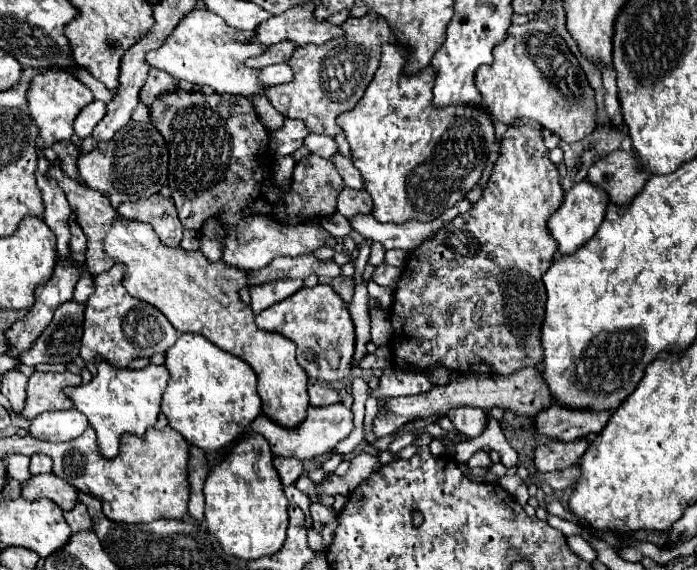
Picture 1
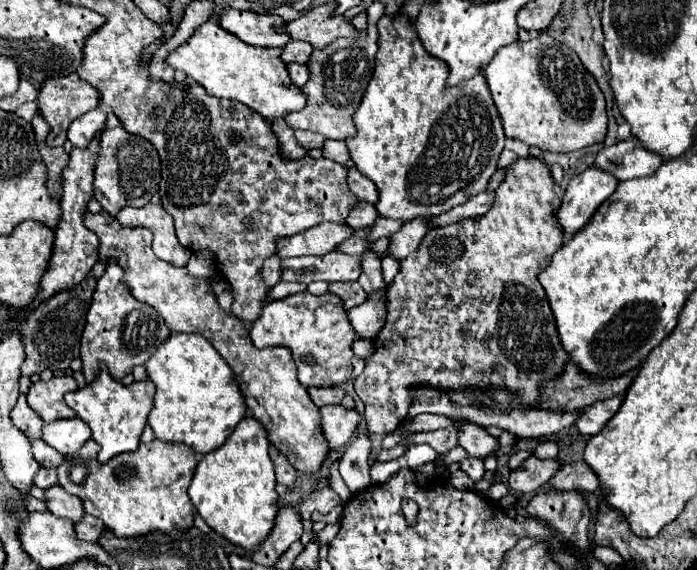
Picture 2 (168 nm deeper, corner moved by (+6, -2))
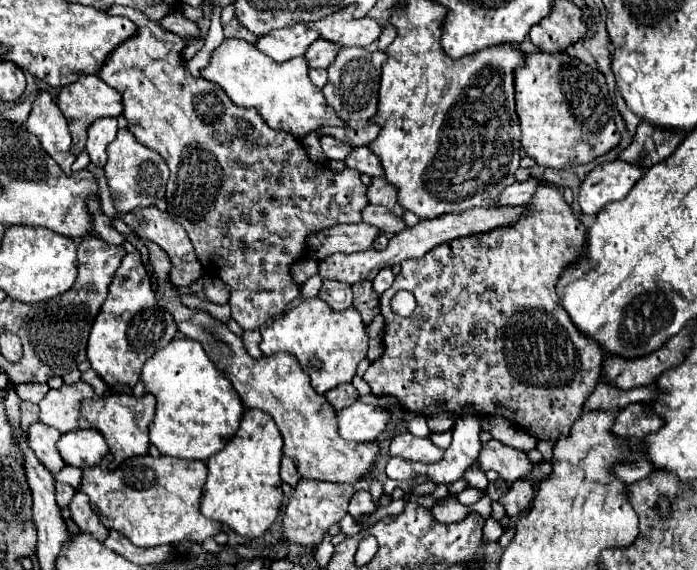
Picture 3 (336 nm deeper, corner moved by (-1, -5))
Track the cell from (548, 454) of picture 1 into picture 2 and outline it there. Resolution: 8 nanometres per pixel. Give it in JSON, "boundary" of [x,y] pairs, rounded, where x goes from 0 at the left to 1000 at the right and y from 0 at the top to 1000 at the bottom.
{"boundary":[[[763,798],[743,823],[732,830],[729,854],[740,865],[763,865],[775,858],[780,847],[786,847],[801,823],[803,823],[803,812],[798,805],[778,809],[769,798]]]}

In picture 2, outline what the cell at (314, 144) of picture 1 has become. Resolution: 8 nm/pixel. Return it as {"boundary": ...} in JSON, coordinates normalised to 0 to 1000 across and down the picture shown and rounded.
{"boundary":[[[471,244],[465,251],[462,268],[465,268],[465,275],[471,275],[471,279],[476,279],[482,286],[491,286],[491,289],[496,289],[502,282],[502,268],[499,268],[499,258],[496,258],[494,247],[476,247],[476,244]]]}

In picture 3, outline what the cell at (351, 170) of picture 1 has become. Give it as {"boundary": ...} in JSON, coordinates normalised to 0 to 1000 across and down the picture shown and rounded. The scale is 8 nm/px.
{"boundary":[[[532,312],[532,326],[527,330],[527,347],[529,358],[544,358],[558,365],[567,379],[578,379],[578,365],[572,365],[572,358],[567,358],[570,351],[570,330],[555,323],[555,316],[549,312]]]}

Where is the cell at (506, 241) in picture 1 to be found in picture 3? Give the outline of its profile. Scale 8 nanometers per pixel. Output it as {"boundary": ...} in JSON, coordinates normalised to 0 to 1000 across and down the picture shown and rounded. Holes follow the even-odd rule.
{"boundary":[[[776,319],[753,365],[756,368],[750,372],[750,379],[745,379],[745,386],[733,396],[710,400],[704,407],[693,407],[693,411],[681,411],[681,414],[667,414],[659,421],[647,421],[647,425],[633,428],[630,435],[621,435],[618,442],[613,442],[613,449],[607,449],[607,456],[581,456],[575,463],[575,481],[567,488],[564,502],[552,516],[544,519],[547,551],[552,554],[552,589],[549,589],[552,618],[547,628],[541,628],[527,646],[527,653],[521,660],[521,667],[532,677],[535,695],[564,695],[587,723],[607,726],[607,730],[621,730],[630,723],[647,723],[647,726],[656,723],[659,726],[664,716],[679,716],[684,726],[722,730],[722,733],[733,737],[736,744],[750,747],[756,758],[762,758],[773,772],[776,768],[802,772],[802,768],[813,765],[813,754],[834,726],[836,705],[854,684],[854,677],[859,670],[859,649],[862,649],[862,635],[865,635],[865,618],[859,618],[859,607],[854,604],[854,596],[842,596],[839,589],[831,589],[831,579],[822,575],[819,558],[813,554],[813,547],[808,544],[808,537],[796,516],[799,488],[834,442],[834,432],[839,425],[839,400],[822,379],[822,368],[816,365],[816,358],[808,351],[808,344],[802,340],[802,333],[793,323]],[[572,509],[587,509],[598,526],[598,540],[593,544],[593,551],[587,558],[575,558],[561,544],[558,530],[561,530],[564,516]]]}

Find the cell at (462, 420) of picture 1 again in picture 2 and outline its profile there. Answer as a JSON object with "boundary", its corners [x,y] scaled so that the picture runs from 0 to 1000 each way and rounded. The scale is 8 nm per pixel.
{"boundary":[[[683,742],[663,746],[663,753],[657,756],[657,777],[669,788],[671,802],[686,802],[686,805],[697,805],[717,788],[714,770],[700,763],[694,749]]]}

